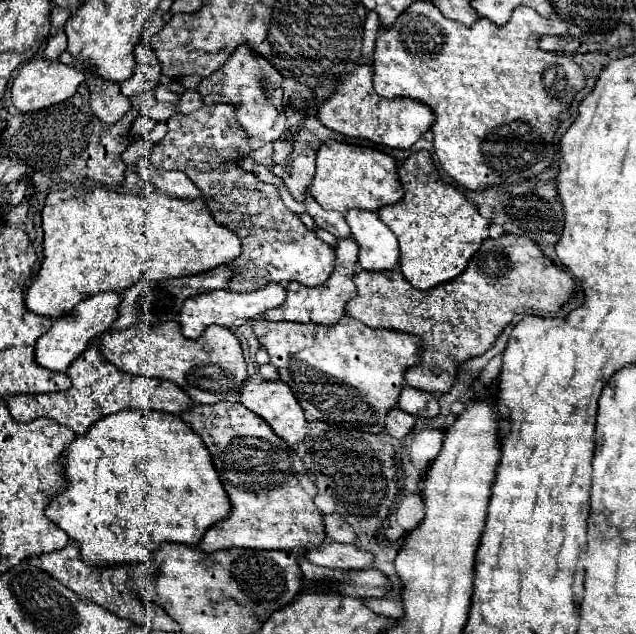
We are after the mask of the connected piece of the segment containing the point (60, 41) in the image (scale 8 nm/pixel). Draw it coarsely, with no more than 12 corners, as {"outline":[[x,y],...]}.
{"outline":[[60,30],[50,36],[44,50],[46,60],[58,60],[68,46],[68,38]]}

